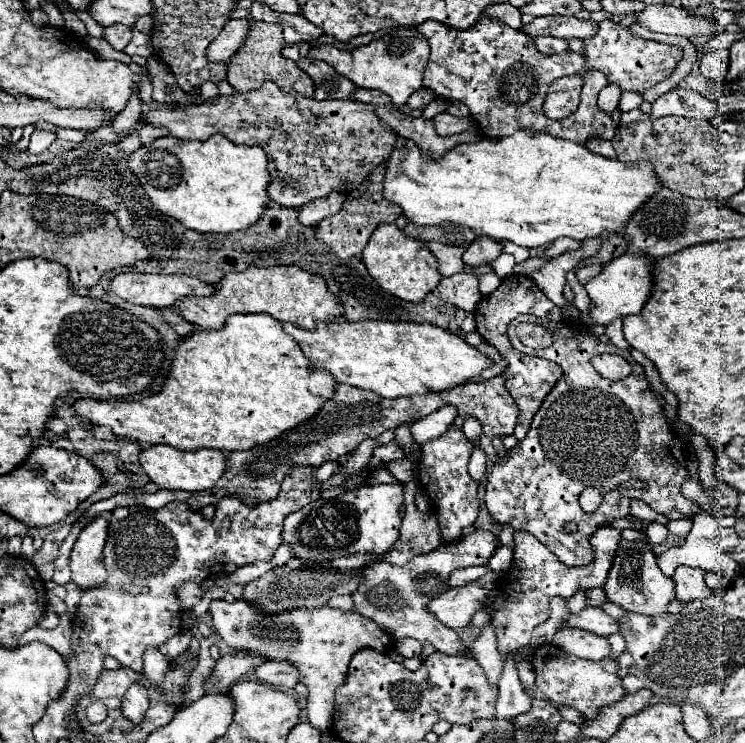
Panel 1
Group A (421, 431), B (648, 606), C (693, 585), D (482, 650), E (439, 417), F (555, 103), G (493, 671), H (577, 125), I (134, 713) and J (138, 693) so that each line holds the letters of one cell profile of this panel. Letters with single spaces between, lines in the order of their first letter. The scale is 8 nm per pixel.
A E
B
C
D G
F
H
I J

